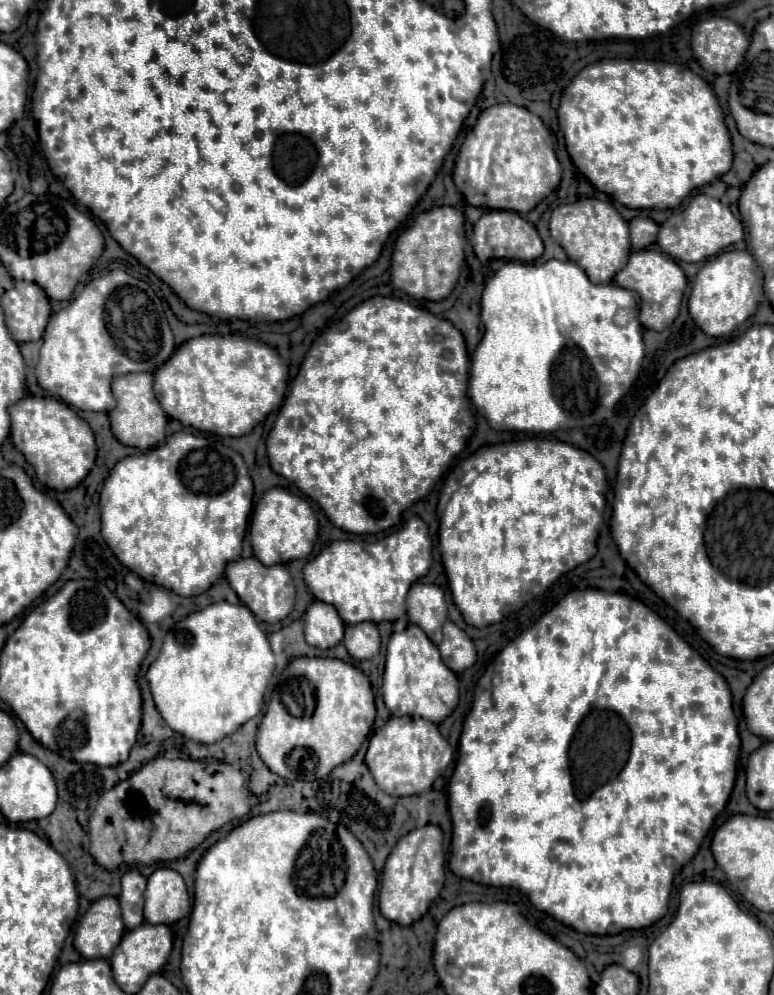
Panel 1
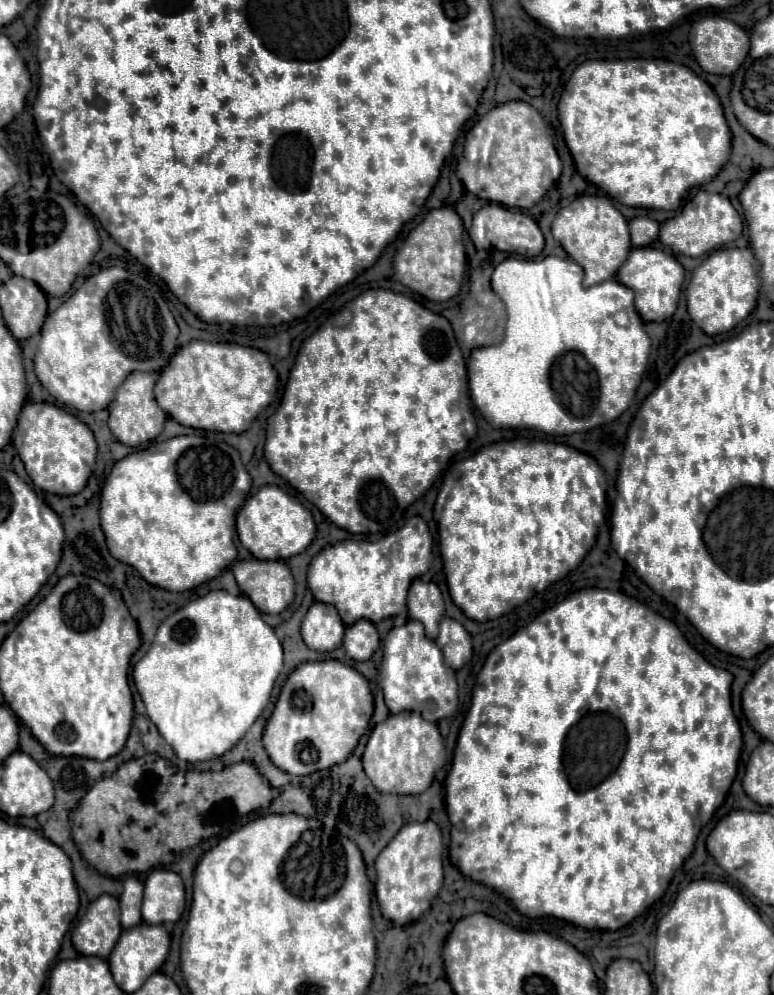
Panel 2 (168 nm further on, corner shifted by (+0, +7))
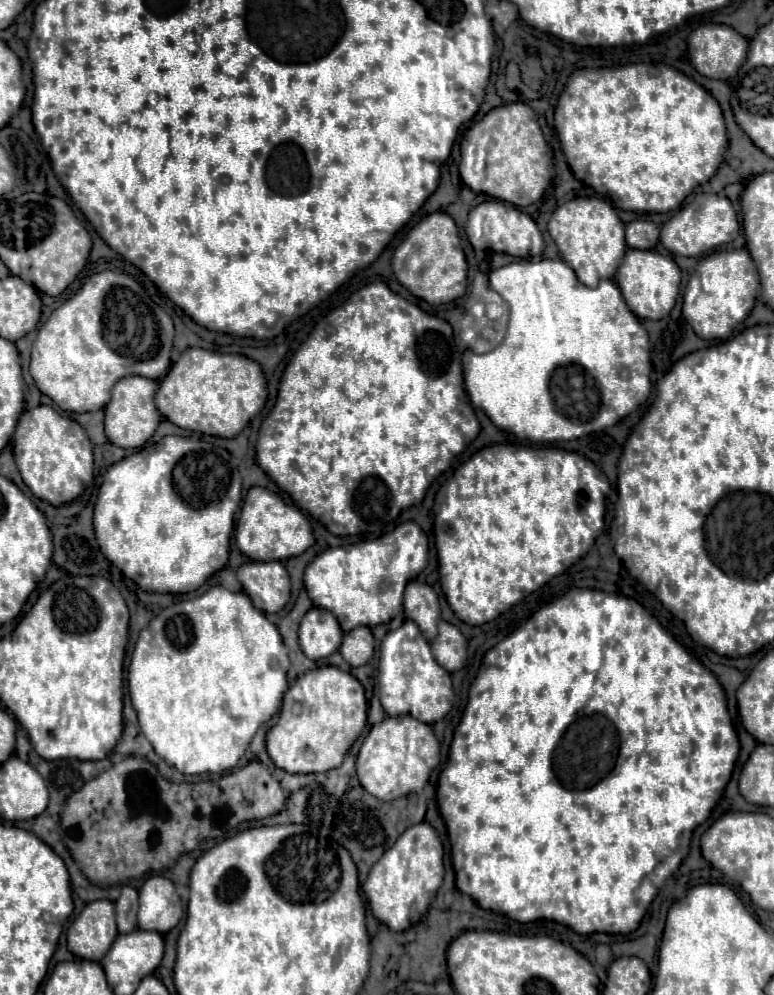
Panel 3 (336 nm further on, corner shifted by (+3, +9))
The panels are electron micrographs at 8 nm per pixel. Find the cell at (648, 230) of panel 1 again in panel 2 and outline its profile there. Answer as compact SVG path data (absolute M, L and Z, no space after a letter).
M635 217L629 221L633 247L647 247L659 237L659 223L649 217Z

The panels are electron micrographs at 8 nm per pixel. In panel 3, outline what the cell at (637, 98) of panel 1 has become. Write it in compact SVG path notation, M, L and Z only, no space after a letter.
M664 63L574 71L560 93L554 127L576 179L608 197L616 207L644 213L674 211L694 187L714 177L728 145L718 101L694 79Z

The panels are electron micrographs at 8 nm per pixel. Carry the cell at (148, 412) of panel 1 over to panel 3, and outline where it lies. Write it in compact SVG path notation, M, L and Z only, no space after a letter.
M140 375L124 377L114 385L112 399L104 409L106 437L110 439L110 443L124 447L124 449L134 449L134 447L142 447L156 433L156 429L162 421L162 415L154 407L154 391L156 389L158 389L158 381L146 379Z

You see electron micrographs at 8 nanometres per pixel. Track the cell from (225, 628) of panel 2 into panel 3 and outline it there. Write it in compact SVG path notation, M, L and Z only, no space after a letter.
M220 585L208 589L204 595L198 595L190 601L182 601L182 603L174 603L172 607L166 607L164 611L160 611L160 615L156 615L150 625L146 629L142 629L136 649L132 653L132 661L127 669L127 686L130 689L130 697L132 697L132 705L138 713L138 723L142 733L146 735L146 739L152 743L154 751L168 763L174 765L178 771L188 773L188 775L198 775L198 773L222 773L230 767L234 767L238 763L238 759L244 755L250 739L254 737L254 733L258 731L258 727L266 721L272 719L272 715L280 709L282 705L282 695L288 687L286 683L286 671L290 667L288 661L288 653L286 647L282 643L282 637L278 633L278 629L262 615L262 611L254 609L254 605L250 603L250 597L242 591L232 593Z

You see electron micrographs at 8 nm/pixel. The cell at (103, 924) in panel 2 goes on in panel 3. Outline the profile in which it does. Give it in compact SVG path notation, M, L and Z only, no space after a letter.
M108 899L88 903L66 931L68 949L76 957L90 961L100 961L116 935L114 903Z

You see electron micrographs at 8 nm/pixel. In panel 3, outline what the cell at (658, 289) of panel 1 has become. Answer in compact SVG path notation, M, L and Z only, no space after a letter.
M628 249L626 257L616 273L616 283L628 303L628 307L640 317L640 319L662 319L666 317L678 297L680 291L680 269L674 263L672 257L660 255L658 251L640 251L640 249Z

